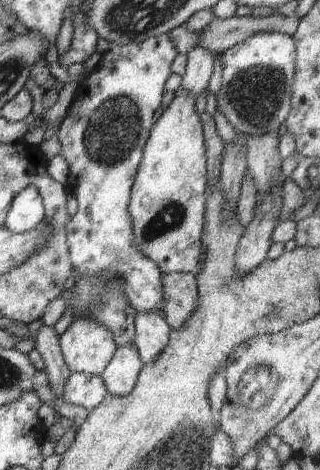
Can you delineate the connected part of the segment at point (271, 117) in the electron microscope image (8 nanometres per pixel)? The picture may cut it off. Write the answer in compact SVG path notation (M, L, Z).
M276 31L256 33L222 53L223 75L220 91L216 95L217 106L235 132L256 136L284 127L291 109L295 56L293 35Z

